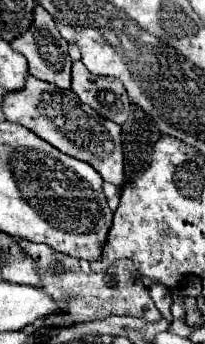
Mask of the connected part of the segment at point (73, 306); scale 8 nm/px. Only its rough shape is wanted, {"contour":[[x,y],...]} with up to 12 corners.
{"contour":[[16,239],[42,287],[70,293],[76,323],[110,315],[158,321],[130,259],[82,273],[76,257]]}

